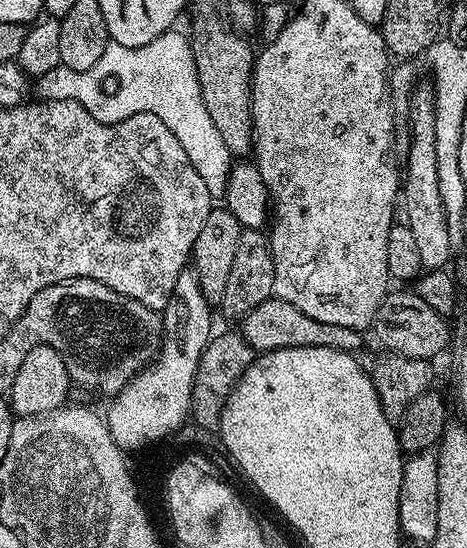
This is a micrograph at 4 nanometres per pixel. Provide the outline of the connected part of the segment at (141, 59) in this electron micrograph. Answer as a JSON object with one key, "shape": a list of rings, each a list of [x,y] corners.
{"shape":[[[177,29],[165,31],[159,37],[155,37],[155,41],[138,47],[128,47],[110,41],[107,49],[103,49],[103,57],[99,57],[99,61],[91,65],[91,69],[76,71],[59,66],[51,73],[36,76],[35,95],[41,101],[51,99],[79,101],[79,105],[83,105],[83,109],[87,109],[87,113],[91,113],[91,117],[95,117],[95,121],[100,123],[118,123],[127,117],[135,117],[135,113],[140,111],[159,117],[159,121],[163,121],[163,125],[167,125],[167,129],[171,129],[171,133],[179,137],[179,145],[183,145],[187,157],[191,157],[191,165],[195,165],[195,173],[203,177],[203,185],[207,185],[207,189],[214,197],[224,196],[231,156],[223,136],[211,121],[211,113],[207,113],[207,105],[203,105],[203,93],[199,89],[199,77],[195,73],[193,44],[186,36],[184,39]]]}

